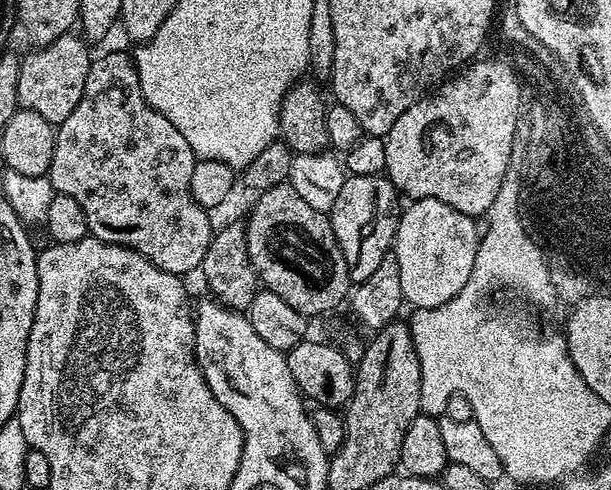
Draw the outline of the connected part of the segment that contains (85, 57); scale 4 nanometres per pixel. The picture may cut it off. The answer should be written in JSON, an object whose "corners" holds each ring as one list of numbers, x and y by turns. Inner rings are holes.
{"corners":[[69,32,53,43,46,44,33,49,33,54,24,54,20,59,20,71,18,72,18,107,21,110,38,112,45,120,50,120,53,124,59,124,78,108,78,100,82,100,82,88,86,88,86,76,90,72,94,61,93,55,88,55,89,43,85,41,79,33]]}

